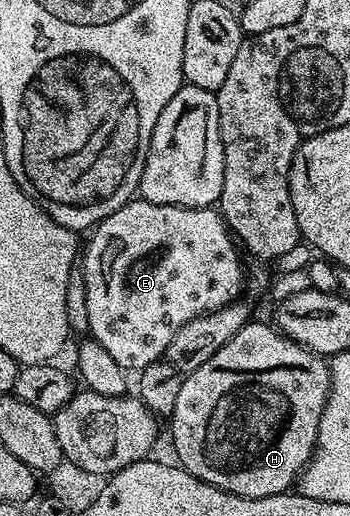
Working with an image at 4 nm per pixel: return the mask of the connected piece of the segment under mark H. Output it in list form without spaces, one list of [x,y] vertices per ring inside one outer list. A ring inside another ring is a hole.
[[[258,319],[252,320],[245,327],[241,327],[241,331],[237,331],[237,335],[233,335],[233,339],[229,339],[229,343],[225,343],[225,347],[221,347],[221,351],[217,351],[217,355],[213,355],[213,359],[201,363],[201,367],[197,367],[197,371],[184,376],[179,392],[179,402],[177,407],[173,407],[169,418],[171,441],[179,448],[178,464],[185,467],[187,472],[195,474],[197,479],[238,497],[272,497],[290,490],[313,455],[317,443],[317,426],[321,423],[321,415],[327,406],[327,396],[330,390],[331,370],[325,367],[320,354],[291,341],[284,333],[280,333],[274,324],[262,325]]]

